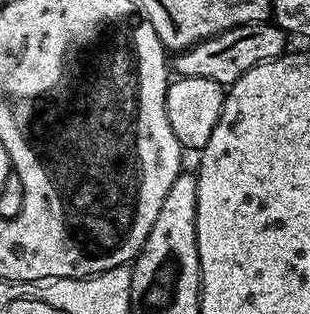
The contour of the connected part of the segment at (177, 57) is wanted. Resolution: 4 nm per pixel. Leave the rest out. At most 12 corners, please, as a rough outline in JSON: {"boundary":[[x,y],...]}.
{"boundary":[[273,21],[245,23],[173,56],[182,77],[229,85],[287,54]]}

